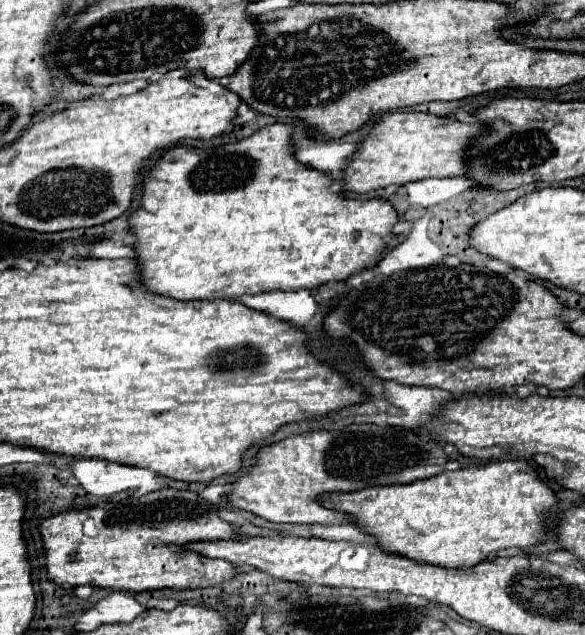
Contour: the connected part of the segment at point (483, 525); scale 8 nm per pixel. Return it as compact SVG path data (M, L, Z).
M496 460L440 472L412 484L330 492L322 494L320 502L324 508L352 516L352 524L364 528L388 552L400 552L400 556L420 560L422 564L468 568L492 558L500 548L540 544L546 534L542 514L556 504L556 494L526 462Z

